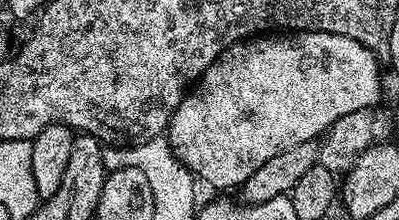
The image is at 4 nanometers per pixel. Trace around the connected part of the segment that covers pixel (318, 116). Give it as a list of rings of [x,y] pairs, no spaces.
[[[294,31],[289,35],[255,35],[245,41],[237,41],[236,44],[229,45],[203,71],[193,88],[187,92],[180,107],[176,107],[168,130],[170,149],[176,155],[176,159],[180,159],[180,163],[184,163],[184,167],[188,167],[199,182],[207,181],[208,184],[222,189],[218,191],[230,191],[226,189],[232,188],[233,185],[234,188],[241,187],[248,179],[248,175],[252,175],[252,171],[257,171],[263,163],[268,163],[268,159],[280,155],[280,151],[288,151],[288,147],[296,147],[296,143],[308,143],[321,138],[322,134],[332,127],[332,123],[336,123],[336,119],[340,119],[352,111],[373,110],[378,96],[382,93],[382,73],[378,70],[378,61],[379,58],[368,47],[364,47],[364,43],[360,43],[356,39],[348,39],[348,35]]]

